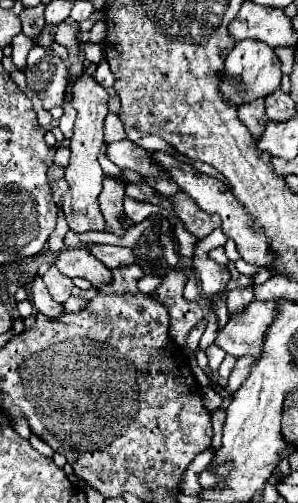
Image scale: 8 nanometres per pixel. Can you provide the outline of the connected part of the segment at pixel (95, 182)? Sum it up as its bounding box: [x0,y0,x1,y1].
[62,74,108,232]

